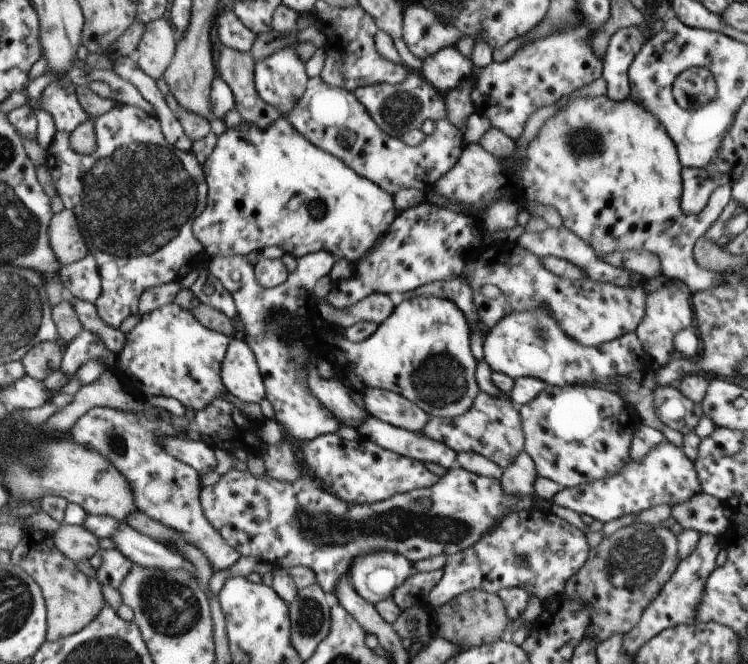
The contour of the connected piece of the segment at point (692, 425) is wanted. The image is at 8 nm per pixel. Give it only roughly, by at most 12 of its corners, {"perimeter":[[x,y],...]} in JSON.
{"perimeter":[[674,383],[655,384],[656,414],[682,435],[696,432],[702,405]]}

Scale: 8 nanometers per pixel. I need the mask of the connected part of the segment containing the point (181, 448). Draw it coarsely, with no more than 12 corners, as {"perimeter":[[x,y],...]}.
{"perimeter":[[172,436],[160,444],[200,475],[216,468],[205,442]]}

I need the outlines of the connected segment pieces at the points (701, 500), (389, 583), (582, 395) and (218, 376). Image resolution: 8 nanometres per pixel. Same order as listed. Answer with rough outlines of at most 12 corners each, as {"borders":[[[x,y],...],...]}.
{"borders":[[[708,493],[671,508],[685,529],[721,540],[732,526]],[[392,552],[356,556],[356,592],[373,605],[415,572]],[[547,386],[518,409],[538,477],[561,488],[630,462],[616,392]],[[189,308],[145,314],[118,378],[193,412],[226,394],[231,336]]]}

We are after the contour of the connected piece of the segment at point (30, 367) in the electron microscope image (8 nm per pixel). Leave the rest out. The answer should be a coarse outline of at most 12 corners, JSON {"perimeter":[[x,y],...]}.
{"perimeter":[[58,342],[30,348],[21,362],[28,376],[46,381],[61,368]]}

